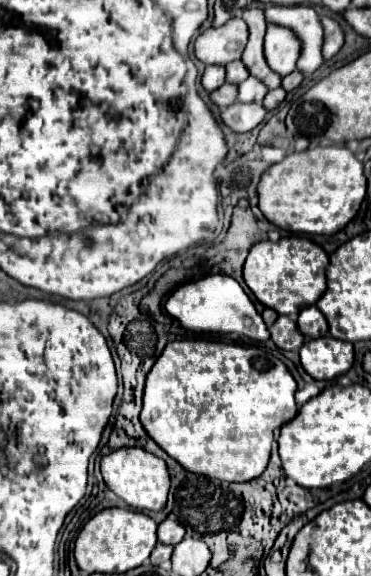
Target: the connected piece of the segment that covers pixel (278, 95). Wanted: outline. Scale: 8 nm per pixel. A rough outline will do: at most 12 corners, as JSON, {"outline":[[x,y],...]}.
{"outline":[[274,88],[266,94],[264,106],[268,110],[284,100],[286,90]]}

